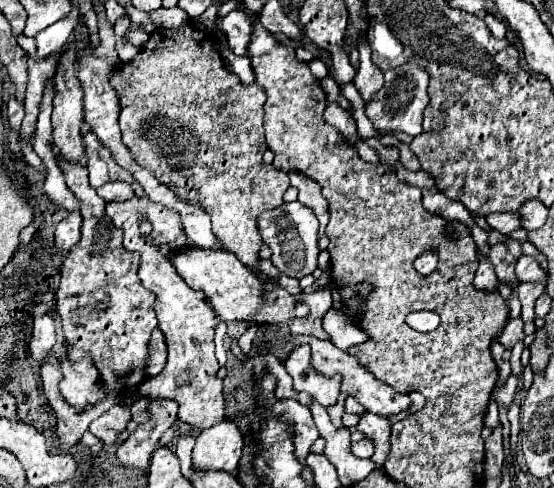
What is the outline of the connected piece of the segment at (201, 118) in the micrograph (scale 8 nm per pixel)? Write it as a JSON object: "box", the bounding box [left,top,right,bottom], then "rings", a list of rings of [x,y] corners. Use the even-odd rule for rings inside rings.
{"box":[111,19,289,269],"rings":[[[185,19],[177,29],[165,29],[165,27],[157,27],[149,41],[145,43],[143,49],[139,49],[139,53],[127,61],[127,63],[121,63],[115,73],[111,75],[111,87],[117,91],[117,97],[119,97],[119,107],[121,107],[121,113],[119,113],[119,125],[121,125],[121,133],[123,133],[123,143],[129,147],[129,151],[133,153],[133,159],[149,169],[163,185],[167,185],[169,189],[173,189],[173,193],[183,199],[183,201],[189,201],[193,205],[201,205],[209,215],[211,215],[211,221],[213,221],[213,233],[223,241],[225,249],[235,253],[237,259],[245,265],[249,265],[251,269],[257,269],[259,265],[259,247],[263,245],[261,241],[261,235],[259,235],[259,229],[257,229],[257,215],[261,211],[269,211],[269,209],[275,209],[283,203],[283,193],[285,189],[289,187],[289,175],[283,173],[283,171],[277,171],[273,165],[265,165],[263,163],[263,153],[267,149],[267,143],[265,143],[265,131],[263,131],[263,105],[265,105],[265,99],[267,95],[263,93],[263,89],[259,89],[259,85],[245,85],[235,73],[231,73],[227,69],[227,63],[223,61],[221,53],[217,51],[215,47],[215,41],[211,37],[209,31],[203,31],[203,29],[197,29],[191,19]]]}

